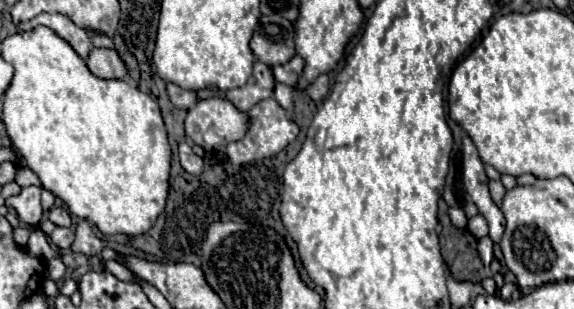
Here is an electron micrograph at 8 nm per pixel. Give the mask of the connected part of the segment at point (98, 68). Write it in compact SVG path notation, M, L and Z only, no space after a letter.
M94 48L86 60L90 72L98 78L112 80L112 78L124 78L128 74L124 62L120 60L116 50L108 48Z

